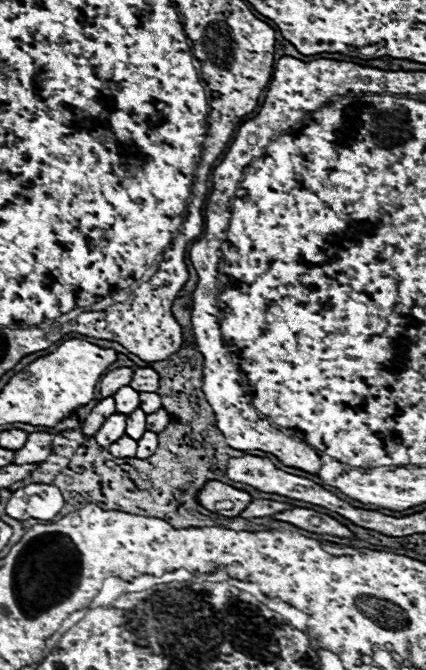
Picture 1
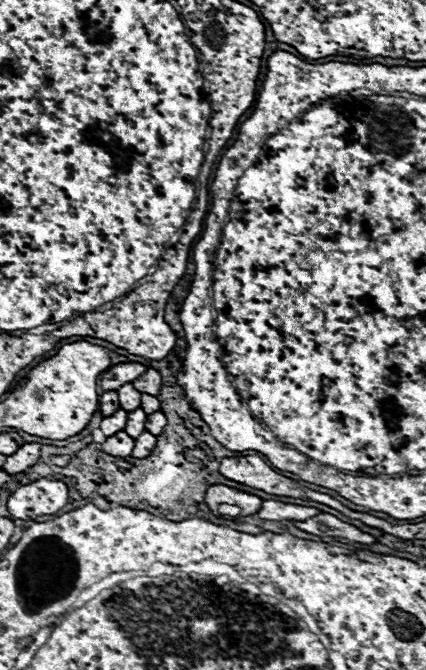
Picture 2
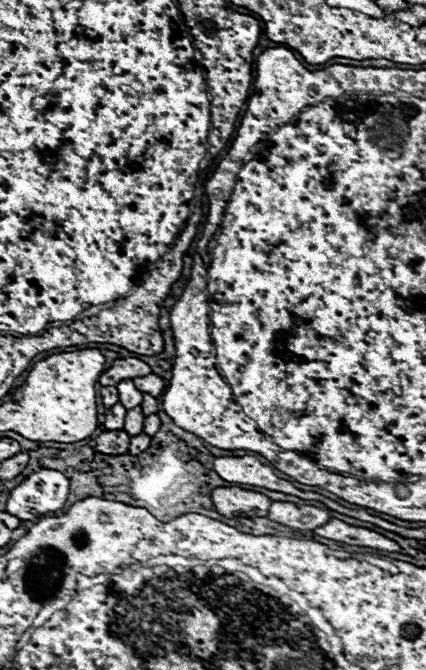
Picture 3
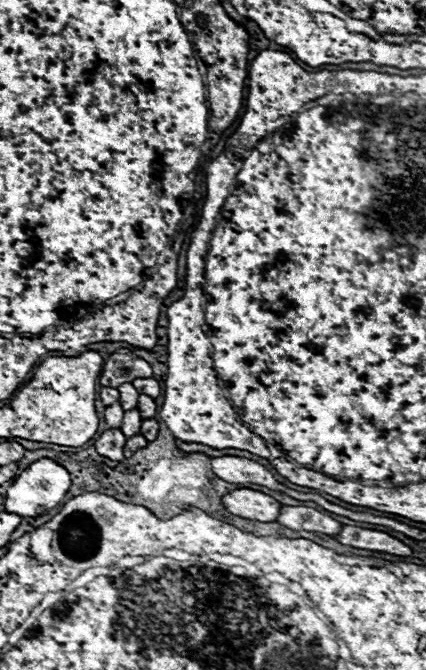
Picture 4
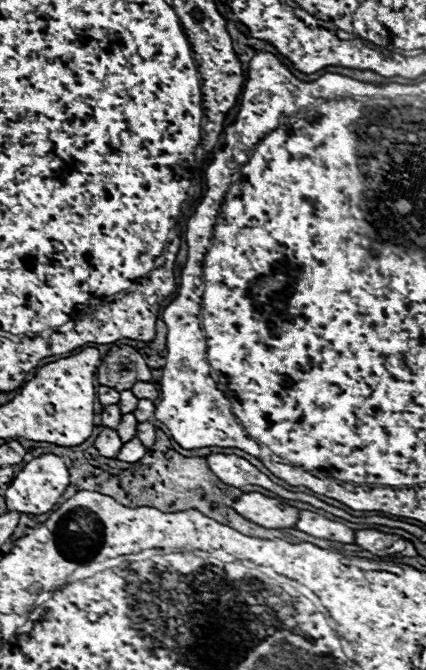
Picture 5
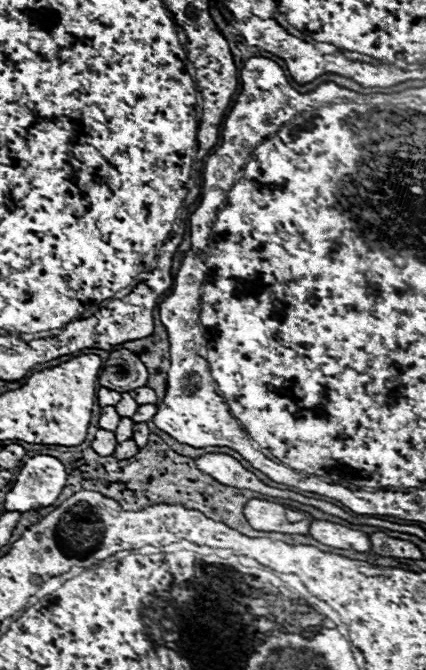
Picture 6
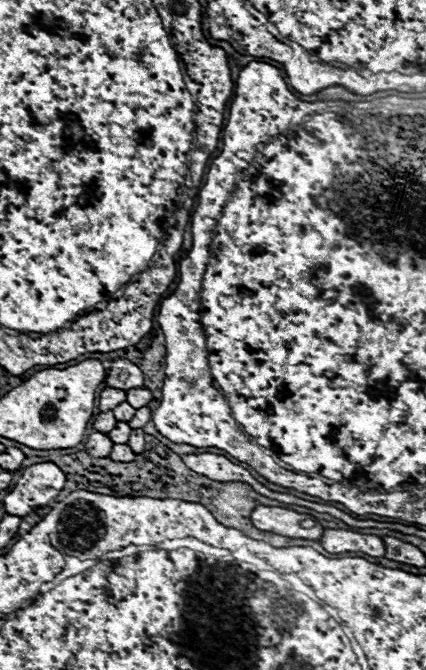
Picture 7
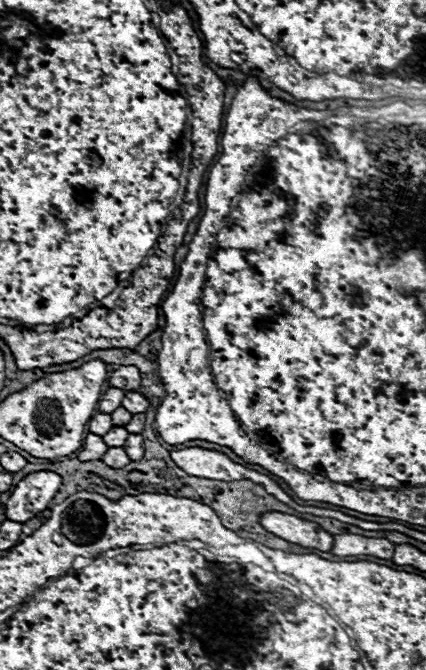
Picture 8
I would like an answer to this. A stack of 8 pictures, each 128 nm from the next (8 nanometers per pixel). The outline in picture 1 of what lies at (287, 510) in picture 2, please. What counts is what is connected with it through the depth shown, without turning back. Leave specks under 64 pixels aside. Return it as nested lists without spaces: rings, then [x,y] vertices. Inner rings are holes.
[[[252,500],[240,516],[242,518],[264,518],[264,516],[282,512],[286,508],[290,508],[290,504],[282,504],[282,502],[274,502],[274,500]]]

